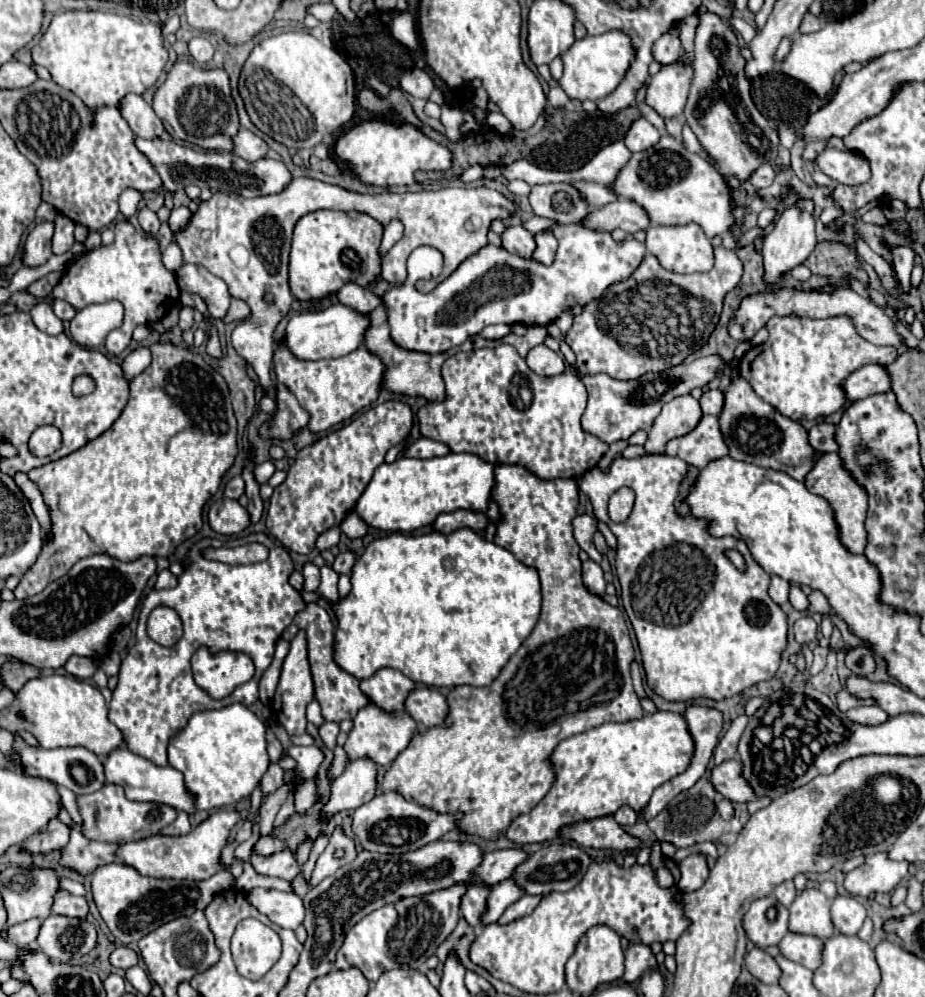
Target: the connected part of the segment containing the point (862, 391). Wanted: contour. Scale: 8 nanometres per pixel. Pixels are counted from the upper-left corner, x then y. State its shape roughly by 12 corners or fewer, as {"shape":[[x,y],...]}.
{"shape":[[865,365],[845,381],[849,401],[891,391],[883,365]]}

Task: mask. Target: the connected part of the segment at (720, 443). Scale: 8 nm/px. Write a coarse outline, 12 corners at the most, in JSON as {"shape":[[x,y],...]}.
{"shape":[[703,415],[665,453],[703,469],[727,457],[715,415]]}

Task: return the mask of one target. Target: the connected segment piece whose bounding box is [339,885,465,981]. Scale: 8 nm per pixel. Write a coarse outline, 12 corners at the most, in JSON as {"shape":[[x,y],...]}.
{"shape":[[465,885],[369,913],[339,955],[369,981],[419,969],[455,929]]}

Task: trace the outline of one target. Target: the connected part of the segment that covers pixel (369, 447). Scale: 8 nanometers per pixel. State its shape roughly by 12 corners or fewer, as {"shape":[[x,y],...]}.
{"shape":[[387,401],[301,449],[267,529],[309,555],[413,425]]}

